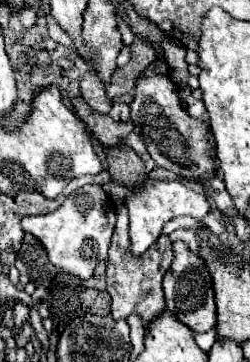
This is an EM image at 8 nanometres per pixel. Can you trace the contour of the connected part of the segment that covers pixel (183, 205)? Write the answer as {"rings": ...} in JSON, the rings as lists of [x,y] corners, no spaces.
{"rings":[[[146,177],[142,181],[142,185],[126,197],[126,209],[128,209],[128,217],[130,217],[130,241],[132,241],[130,251],[132,251],[132,255],[138,257],[158,239],[166,221],[170,221],[172,217],[180,217],[180,215],[190,215],[196,221],[202,221],[204,215],[210,211],[210,203],[204,193],[198,193],[198,191],[186,187],[178,179],[164,181],[164,179]]]}

